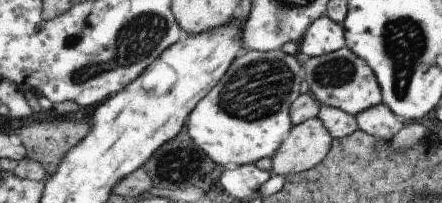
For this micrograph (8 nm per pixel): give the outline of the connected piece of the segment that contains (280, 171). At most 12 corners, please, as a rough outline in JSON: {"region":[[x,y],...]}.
{"region":[[317,117],[293,126],[272,174],[285,177],[316,168],[331,135]]}

